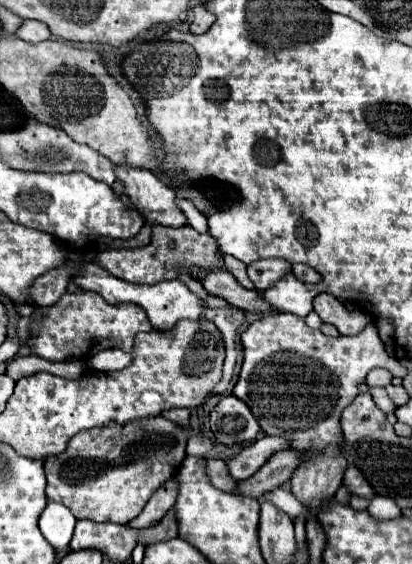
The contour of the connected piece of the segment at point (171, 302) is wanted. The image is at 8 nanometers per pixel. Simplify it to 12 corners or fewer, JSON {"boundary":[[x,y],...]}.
{"boundary":[[83,261],[73,283],[107,303],[139,305],[153,331],[203,319],[201,299],[179,279],[135,285]]}

